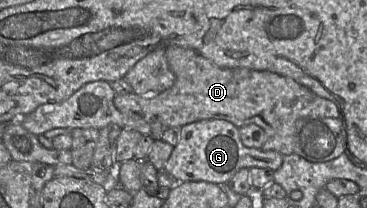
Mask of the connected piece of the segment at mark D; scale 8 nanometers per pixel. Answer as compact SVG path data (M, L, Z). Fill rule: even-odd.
M179 46L166 47L165 55L169 68L175 75L175 82L172 87L154 95L138 95L133 92L116 94L113 103L117 110L126 115L158 121L165 127L182 127L186 124L206 119L227 120L237 128L254 123L260 126L266 134L266 141L261 149L274 150L283 156L292 154L295 151L295 129L296 122L299 119L308 116L340 117L340 111L333 101L316 95L309 88L292 78L269 71L247 68L222 68L195 50Z

